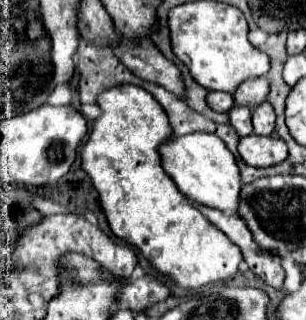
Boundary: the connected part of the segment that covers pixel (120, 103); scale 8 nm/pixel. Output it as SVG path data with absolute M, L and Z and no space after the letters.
M122 83L102 91L96 99L102 115L94 121L84 143L82 169L90 175L112 233L138 247L154 271L170 285L200 289L216 281L234 279L242 255L178 191L162 169L158 147L172 137L170 123L158 101L142 87Z

